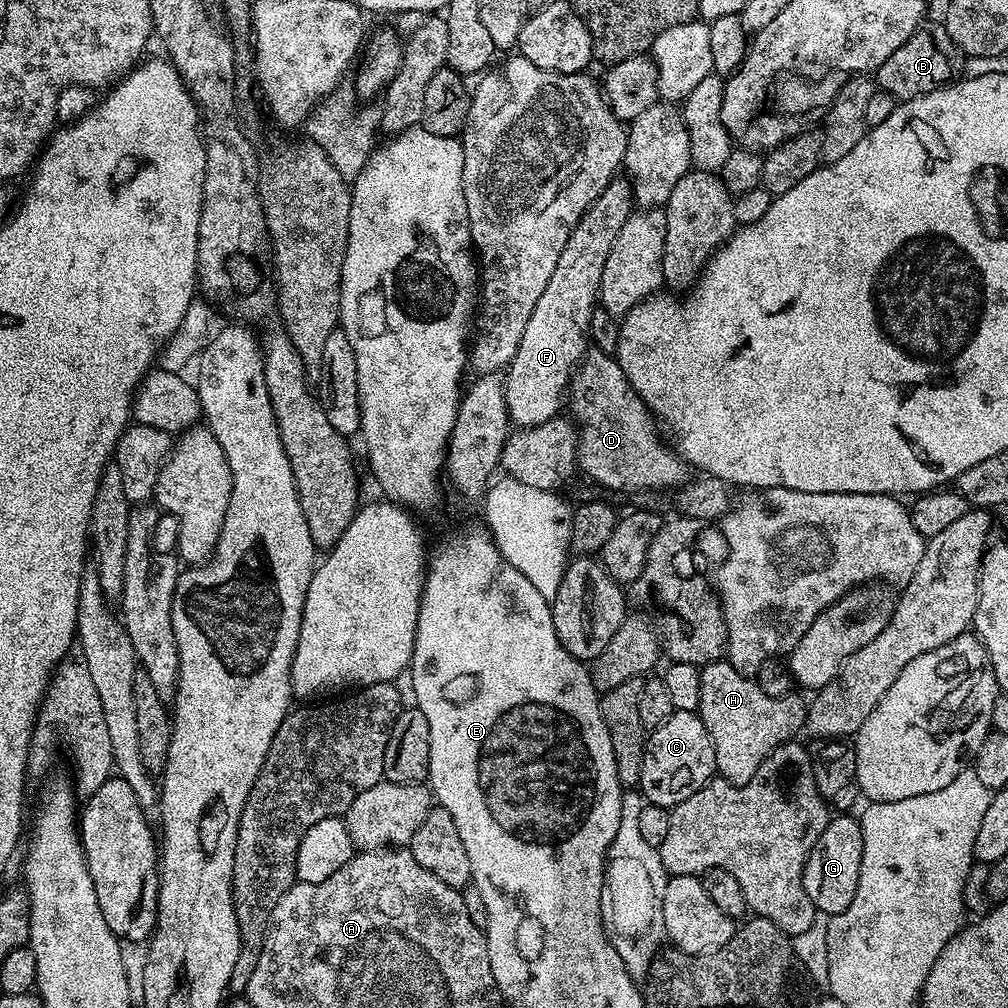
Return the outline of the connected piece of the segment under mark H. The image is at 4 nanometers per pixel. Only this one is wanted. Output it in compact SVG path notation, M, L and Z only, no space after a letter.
M727 659L713 660L711 664L700 668L700 681L702 682L702 698L698 714L706 726L714 746L716 759L716 772L719 779L731 784L748 784L750 778L762 766L762 762L770 756L780 744L789 743L796 731L803 729L806 724L806 704L800 701L796 694L782 698L770 698L770 694L762 694L755 679L751 675L739 672Z

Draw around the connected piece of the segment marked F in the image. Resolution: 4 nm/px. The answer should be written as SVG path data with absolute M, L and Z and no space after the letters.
M623 179L611 180L586 214L582 214L566 246L562 246L554 274L550 274L546 290L538 297L526 330L522 330L522 342L518 342L518 350L504 376L506 416L516 423L517 429L533 428L561 415L572 374L589 351L592 312L598 306L602 270L606 258L610 258L610 246L618 238L618 230L626 226L634 211L632 185Z

